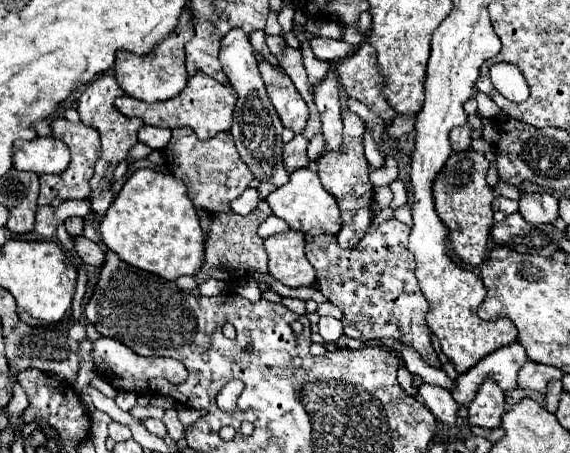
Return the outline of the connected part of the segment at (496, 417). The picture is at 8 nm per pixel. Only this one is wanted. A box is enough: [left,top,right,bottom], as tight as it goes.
[469,380,505,428]

